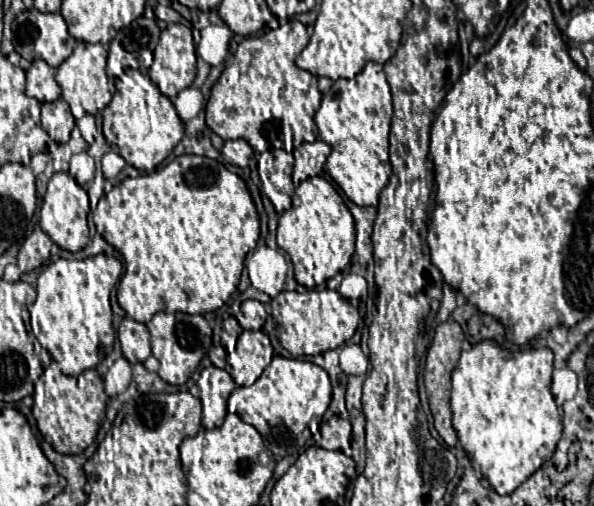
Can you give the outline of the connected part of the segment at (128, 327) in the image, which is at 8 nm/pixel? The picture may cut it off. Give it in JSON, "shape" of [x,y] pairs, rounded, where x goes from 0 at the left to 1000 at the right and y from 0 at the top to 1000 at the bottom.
{"shape":[[[209,630],[199,646],[199,670],[205,682],[209,706],[229,721],[253,706],[253,658],[242,638],[226,630]]]}

